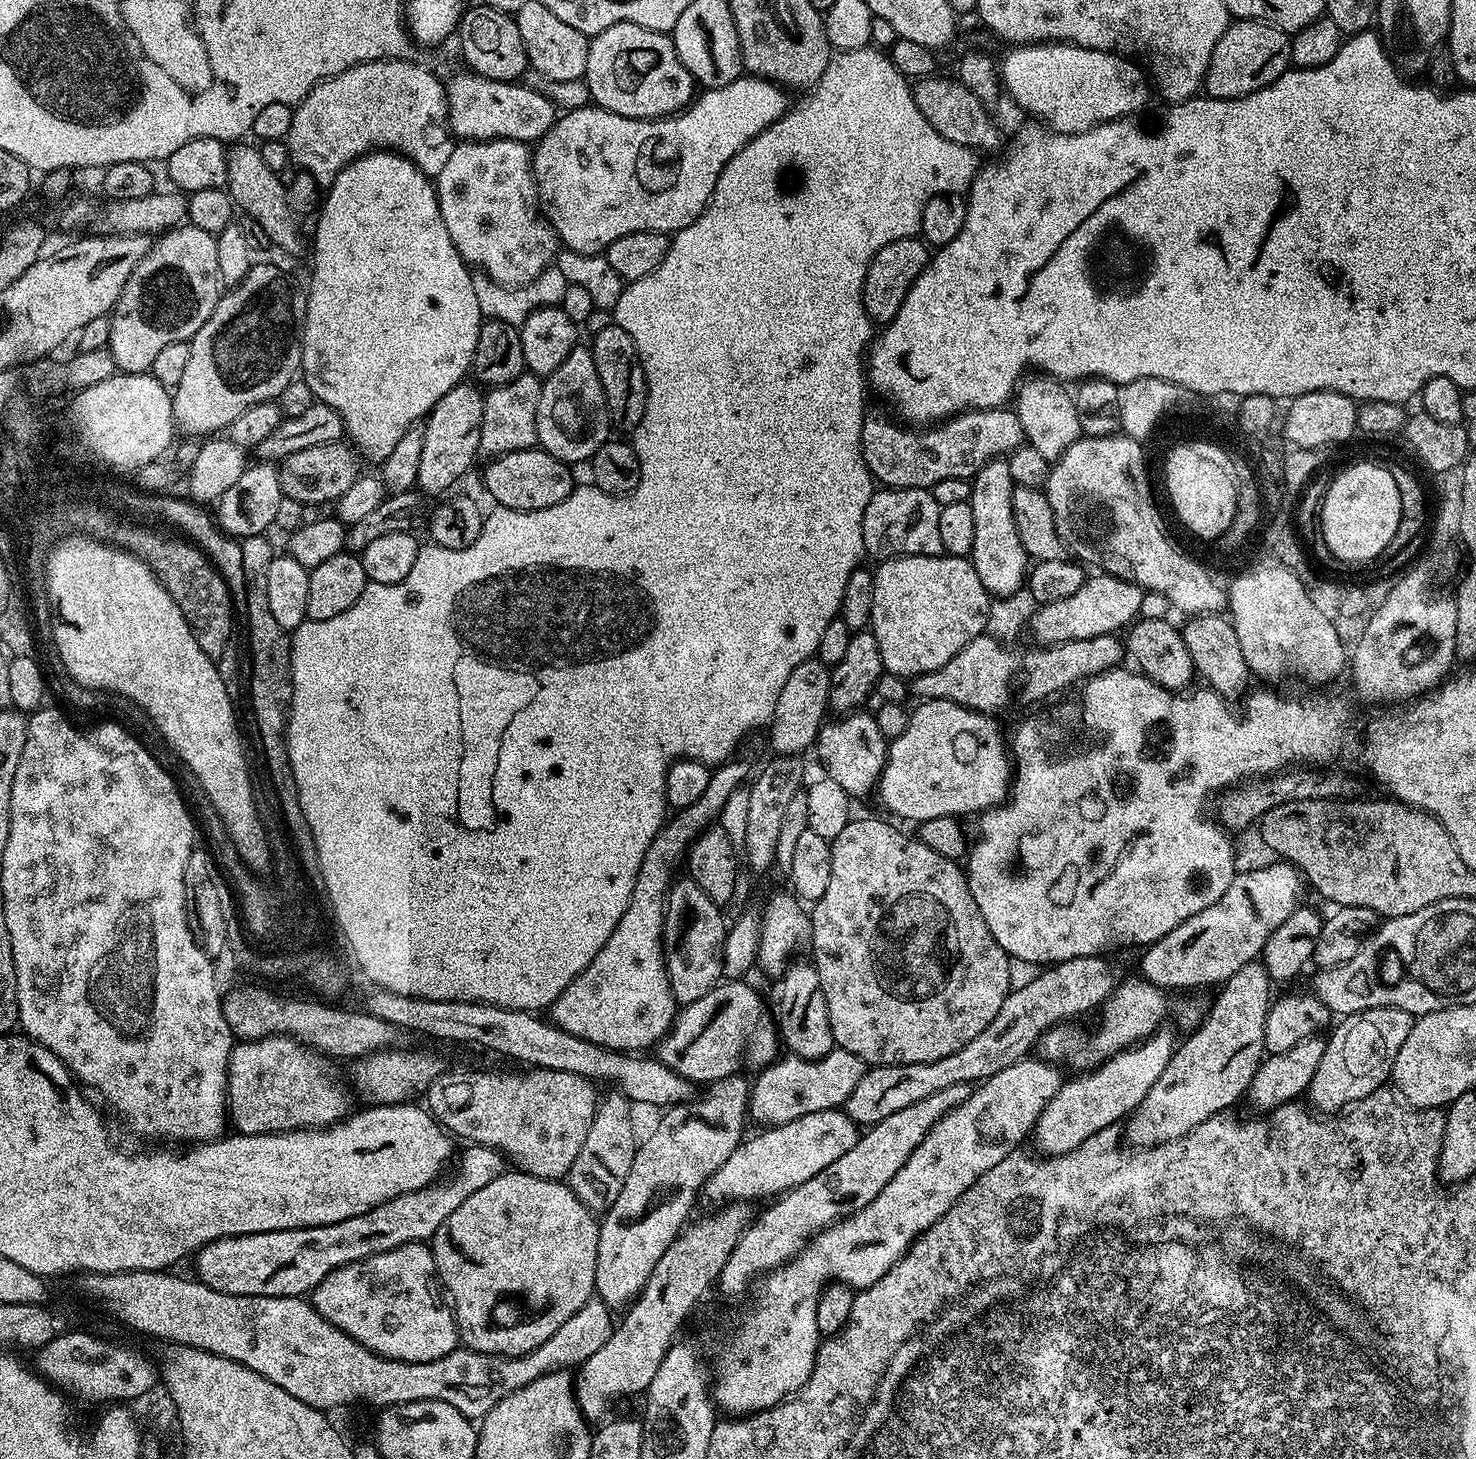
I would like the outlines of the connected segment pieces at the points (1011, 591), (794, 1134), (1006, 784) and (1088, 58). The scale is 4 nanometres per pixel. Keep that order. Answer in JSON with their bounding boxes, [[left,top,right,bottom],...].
[[970,459,1030,597],[703,1108,861,1202],[878,700,1014,822],[998,42,1150,134]]

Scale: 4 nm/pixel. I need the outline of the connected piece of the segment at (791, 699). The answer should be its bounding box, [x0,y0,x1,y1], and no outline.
[767,658,831,757]

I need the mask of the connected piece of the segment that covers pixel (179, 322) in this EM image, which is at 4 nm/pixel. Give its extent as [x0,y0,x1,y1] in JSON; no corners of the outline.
[107,223,222,373]

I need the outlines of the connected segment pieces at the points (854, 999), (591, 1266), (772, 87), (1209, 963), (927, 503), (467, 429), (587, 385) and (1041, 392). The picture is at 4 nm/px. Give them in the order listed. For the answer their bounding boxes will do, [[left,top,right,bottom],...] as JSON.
[[810,819,1012,1066],[430,1170,599,1356],[531,74,790,256],[1139,862,1302,990],[862,487,944,562],[416,382,484,497],[536,346,610,466],[1014,374,1082,462]]

